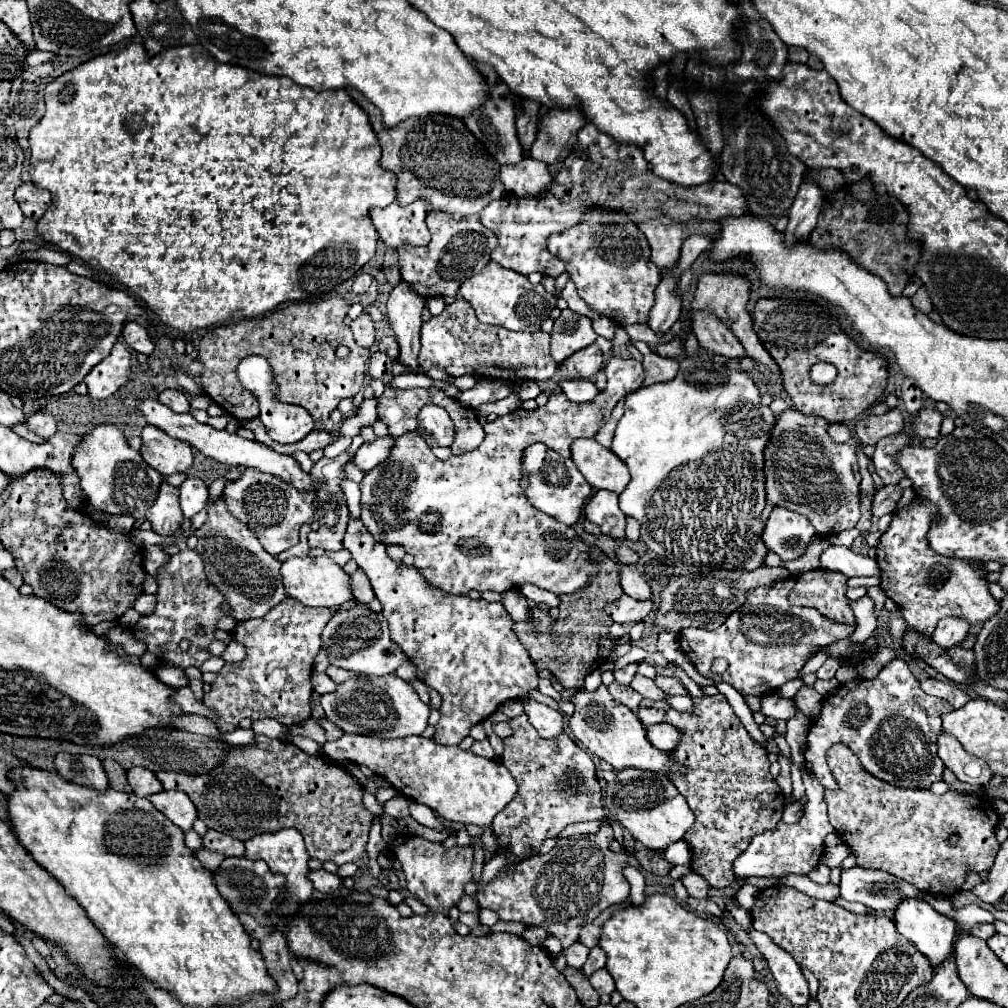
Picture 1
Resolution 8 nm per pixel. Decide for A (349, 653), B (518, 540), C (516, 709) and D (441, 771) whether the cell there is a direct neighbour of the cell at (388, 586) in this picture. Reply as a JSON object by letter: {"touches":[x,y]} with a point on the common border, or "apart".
{"A":{"touches":[393,639]},"B":{"touches":[436,585]},"C":{"touches":[510,700]},"D":{"touches":[443,743]}}

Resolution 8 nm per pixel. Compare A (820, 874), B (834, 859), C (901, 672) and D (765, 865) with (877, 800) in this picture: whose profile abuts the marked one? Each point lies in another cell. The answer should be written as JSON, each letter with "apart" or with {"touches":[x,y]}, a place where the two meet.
{"A":"apart","B":{"touches":[846,845]},"C":{"touches":[863,768]},"D":{"touches":[827,811]}}

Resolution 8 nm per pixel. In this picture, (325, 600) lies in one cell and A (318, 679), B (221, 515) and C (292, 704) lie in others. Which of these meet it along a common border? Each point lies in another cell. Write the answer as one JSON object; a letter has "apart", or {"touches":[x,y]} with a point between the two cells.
{"A":"apart","B":{"touches":[282,580]},"C":{"touches":[309,605]}}

